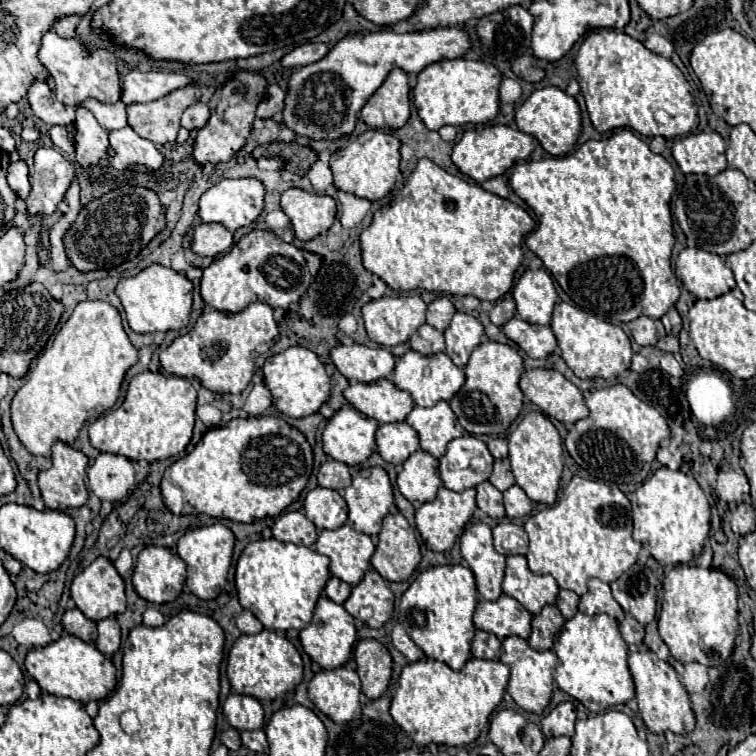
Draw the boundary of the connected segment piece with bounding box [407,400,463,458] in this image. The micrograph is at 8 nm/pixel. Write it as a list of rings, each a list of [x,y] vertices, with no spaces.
[[[445,400],[431,408],[415,406],[407,416],[407,424],[417,430],[421,448],[435,458],[441,458],[447,450],[447,444],[463,432],[463,428],[457,426],[457,416]]]

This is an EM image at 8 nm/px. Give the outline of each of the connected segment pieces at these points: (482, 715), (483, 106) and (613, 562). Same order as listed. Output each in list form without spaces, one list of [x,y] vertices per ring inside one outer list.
[[[421,658],[403,668],[391,700],[391,716],[417,746],[471,744],[489,722],[491,712],[503,700],[507,682],[509,668],[499,660],[471,658],[455,672],[445,662]]]
[[[441,60],[419,72],[417,86],[413,88],[413,104],[429,130],[439,130],[445,124],[483,124],[493,120],[499,112],[501,80],[501,72],[481,60]]]
[[[573,476],[571,482],[565,486],[561,498],[553,506],[541,510],[525,522],[525,532],[529,536],[529,568],[535,574],[551,574],[557,580],[559,588],[573,590],[575,594],[583,596],[591,578],[599,578],[611,584],[637,562],[641,546],[631,538],[631,530],[631,504],[627,496],[617,488],[617,484]]]

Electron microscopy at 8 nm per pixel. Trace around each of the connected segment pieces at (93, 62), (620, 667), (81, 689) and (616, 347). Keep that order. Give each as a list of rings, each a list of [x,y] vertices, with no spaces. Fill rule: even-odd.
[[[51,30],[41,40],[39,60],[51,72],[55,94],[65,106],[81,106],[89,98],[95,98],[103,104],[115,104],[121,96],[117,56],[107,48],[91,48],[85,42],[69,42],[65,38],[59,38],[55,30]]]
[[[577,612],[565,622],[553,650],[561,660],[555,670],[555,682],[563,692],[579,700],[591,712],[607,712],[609,708],[635,698],[635,686],[627,666],[627,644],[619,634],[615,618],[607,614],[587,616]]]
[[[63,634],[59,640],[43,646],[43,648],[33,648],[29,650],[25,658],[25,668],[27,672],[37,680],[37,684],[47,690],[49,694],[55,696],[67,696],[77,702],[87,704],[89,700],[103,700],[107,694],[115,688],[117,684],[117,670],[111,660],[107,660],[93,644],[87,644],[71,634]],[[111,674],[113,674],[113,684],[111,684]]]
[[[565,302],[557,304],[553,310],[551,328],[555,332],[557,344],[561,348],[561,358],[579,378],[611,378],[629,370],[631,364],[631,342],[621,326],[609,324],[585,310],[569,306]]]

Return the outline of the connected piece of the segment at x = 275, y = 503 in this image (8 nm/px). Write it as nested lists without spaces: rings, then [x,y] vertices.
[[[249,416],[233,418],[227,426],[211,428],[197,442],[197,446],[173,466],[169,466],[161,480],[163,502],[175,514],[209,514],[213,518],[229,518],[237,522],[253,522],[267,516],[279,516],[307,486],[313,472],[313,450],[307,438],[283,418],[277,416]]]

